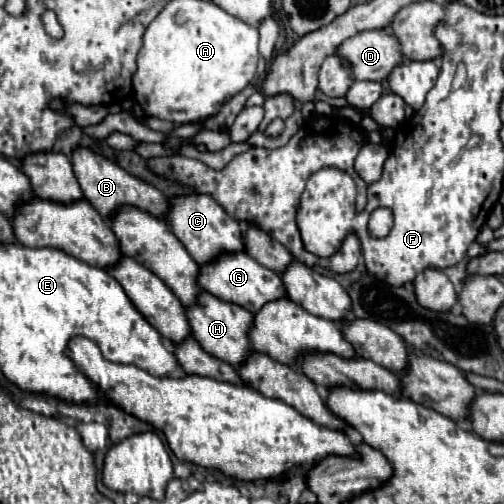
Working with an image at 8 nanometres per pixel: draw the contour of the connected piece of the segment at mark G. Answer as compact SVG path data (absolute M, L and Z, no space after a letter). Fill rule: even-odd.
M222 252L222 256L216 256L210 264L202 264L200 272L198 272L198 284L206 292L210 292L226 302L234 302L234 304L250 310L252 314L258 312L258 308L262 308L262 304L266 304L270 300L278 300L286 294L280 274L264 268L254 258L250 258L246 252Z

